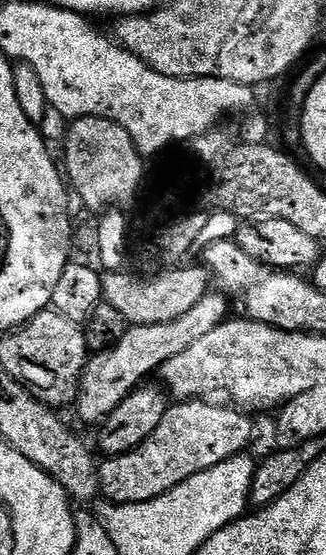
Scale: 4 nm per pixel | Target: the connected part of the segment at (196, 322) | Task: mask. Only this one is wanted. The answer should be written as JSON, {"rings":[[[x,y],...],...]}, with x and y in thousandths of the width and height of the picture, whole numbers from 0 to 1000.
{"rings":[[[647,528],[626,533],[613,550],[564,571],[540,571],[540,578],[515,578],[485,586],[442,586],[439,589],[399,589],[368,607],[353,625],[328,632],[298,634],[267,652],[264,670],[252,674],[252,692],[239,703],[233,735],[239,748],[264,762],[298,764],[393,715],[393,708],[426,695],[460,674],[482,670],[503,656],[534,643],[549,641],[564,631],[586,627],[601,614],[635,605],[656,593],[699,575],[709,566],[709,541],[678,528]]]}

